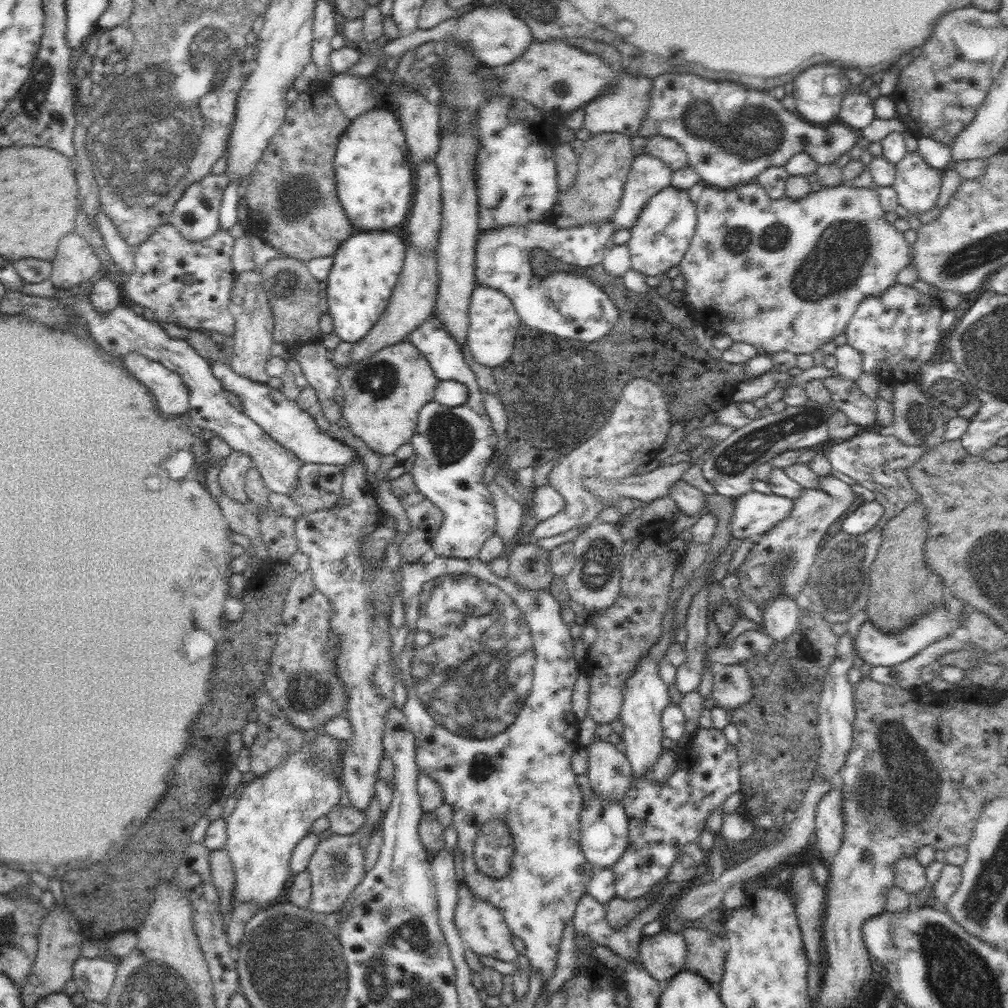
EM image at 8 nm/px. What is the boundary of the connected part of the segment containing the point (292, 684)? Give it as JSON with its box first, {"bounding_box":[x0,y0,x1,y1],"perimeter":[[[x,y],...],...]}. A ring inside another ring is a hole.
{"bounding_box":[265,571,348,730],"perimeter":[[[312,571],[298,573],[288,589],[281,621],[277,624],[276,644],[271,654],[270,674],[265,691],[286,713],[287,720],[302,730],[321,730],[325,722],[346,713],[348,693],[338,678],[336,657],[339,638],[330,626],[333,606],[322,591],[314,588]]]}

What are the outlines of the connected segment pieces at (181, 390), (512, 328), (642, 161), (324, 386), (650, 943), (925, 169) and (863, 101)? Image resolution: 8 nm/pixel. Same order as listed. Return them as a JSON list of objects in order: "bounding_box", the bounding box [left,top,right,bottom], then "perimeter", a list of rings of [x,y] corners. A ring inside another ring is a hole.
[{"bounding_box":[123,352,190,415],"perimeter":[[[129,352],[123,364],[148,390],[154,394],[162,415],[184,415],[189,410],[190,391],[182,377],[139,352]]]},{"bounding_box":[467,285,522,368],"perimeter":[[[478,285],[471,297],[468,319],[467,345],[476,362],[490,368],[506,362],[515,346],[516,334],[522,326],[510,298],[494,288]]]},{"bounding_box":[612,153,673,230],"perimeter":[[[648,153],[636,155],[612,220],[615,230],[635,226],[646,203],[660,190],[671,185],[673,170],[661,159]]]},{"bounding_box":[292,340,346,426],"perimeter":[[[318,340],[303,344],[292,357],[299,362],[308,384],[316,390],[324,418],[334,426],[346,426],[341,406],[334,400],[336,391],[340,390],[340,372],[333,361],[328,359],[327,351],[322,341]]]},{"bounding_box":[639,928,687,982],"perimeter":[[[662,928],[659,933],[643,941],[639,947],[641,957],[639,960],[654,980],[662,982],[662,980],[668,980],[668,978],[677,975],[685,968],[686,950],[687,942],[682,932],[674,933],[667,928]]]},{"bounding_box":[894,152,943,216],"perimeter":[[[918,152],[907,153],[895,164],[894,190],[900,206],[908,210],[910,216],[929,213],[937,206],[943,171],[932,168]]]},{"bounding_box":[839,90,877,130],"perimeter":[[[864,90],[847,92],[841,102],[839,117],[850,127],[862,130],[877,117],[873,103]]]}]

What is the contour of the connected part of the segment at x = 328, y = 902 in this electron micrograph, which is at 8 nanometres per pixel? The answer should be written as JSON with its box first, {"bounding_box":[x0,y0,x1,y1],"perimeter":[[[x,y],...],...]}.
{"bounding_box":[307,796,385,917],"perimeter":[[[374,796],[366,810],[366,826],[360,828],[358,832],[351,835],[331,834],[329,837],[322,839],[311,854],[312,858],[307,866],[310,872],[311,881],[311,901],[308,908],[321,914],[323,917],[339,912],[348,896],[356,889],[356,886],[362,882],[365,875],[365,849],[360,846],[360,839],[368,836],[376,830],[384,819],[385,812],[378,803],[378,798]]]}

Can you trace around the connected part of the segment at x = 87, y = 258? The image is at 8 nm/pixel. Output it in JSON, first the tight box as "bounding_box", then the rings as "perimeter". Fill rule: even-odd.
{"bounding_box":[49,232,103,290],"perimeter":[[[74,232],[60,240],[58,254],[51,264],[53,268],[49,279],[62,290],[96,279],[103,269],[100,257],[86,239]]]}

